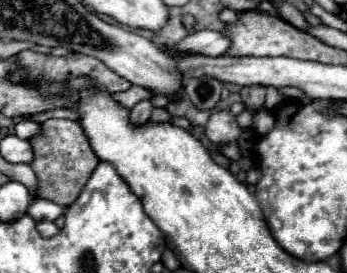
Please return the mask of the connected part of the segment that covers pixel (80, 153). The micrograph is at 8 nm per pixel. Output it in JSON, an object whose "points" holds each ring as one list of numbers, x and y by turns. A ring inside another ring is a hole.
{"points":[[48,119,42,123,42,135,32,137,32,145,34,145,32,169,36,171,40,181,38,189,40,197,50,199,62,207,70,207,78,199,86,181,90,179,94,167,100,163,100,159,96,157,96,153,88,143,82,125,70,119],[78,179,80,179,80,189,78,189]]}

